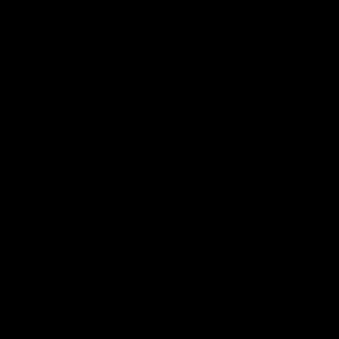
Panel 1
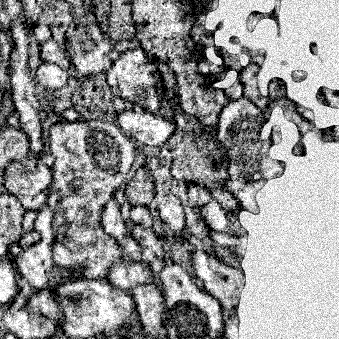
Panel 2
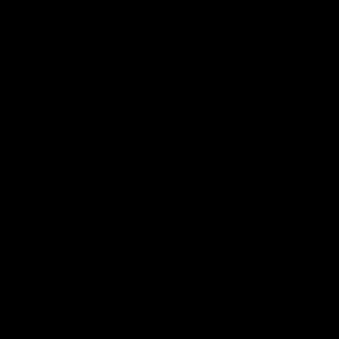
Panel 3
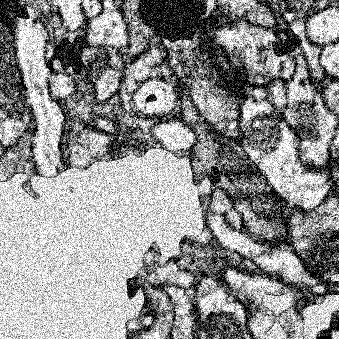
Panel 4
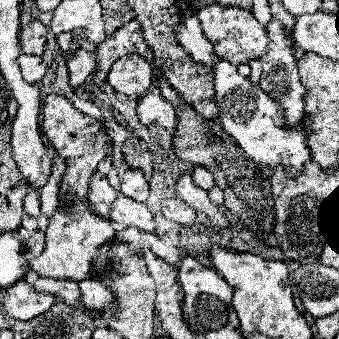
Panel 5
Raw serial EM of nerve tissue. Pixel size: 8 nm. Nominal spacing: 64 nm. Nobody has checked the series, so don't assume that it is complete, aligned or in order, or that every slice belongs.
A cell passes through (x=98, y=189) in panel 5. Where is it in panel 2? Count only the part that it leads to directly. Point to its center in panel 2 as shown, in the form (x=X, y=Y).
(x=116, y=227)

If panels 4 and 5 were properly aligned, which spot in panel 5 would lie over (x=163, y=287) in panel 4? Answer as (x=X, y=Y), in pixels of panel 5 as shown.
(x=143, y=264)

